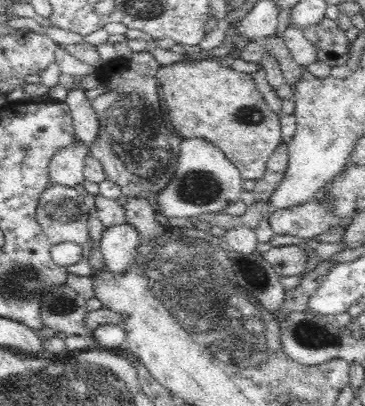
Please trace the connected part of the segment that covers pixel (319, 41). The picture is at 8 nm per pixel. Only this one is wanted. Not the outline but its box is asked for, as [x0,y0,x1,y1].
[303,18,349,67]

